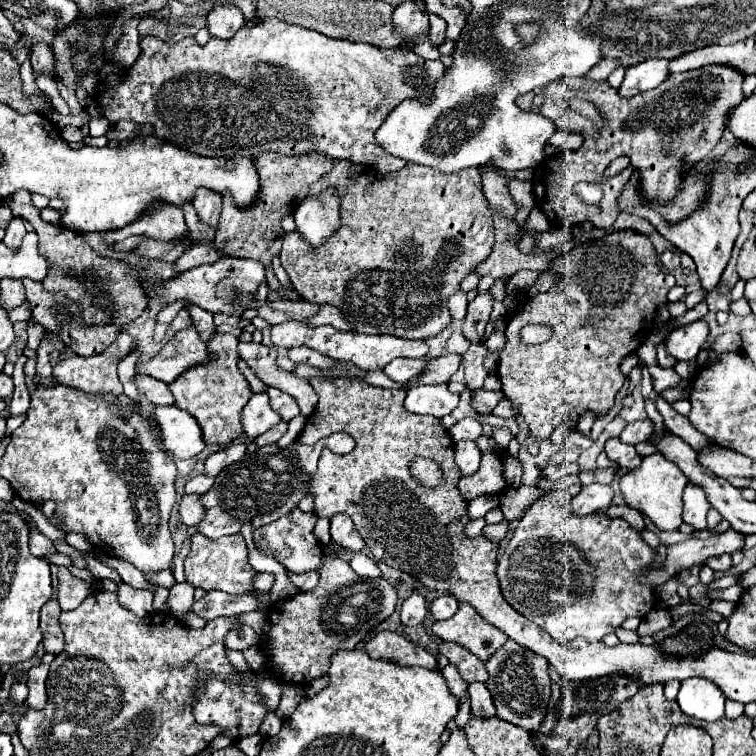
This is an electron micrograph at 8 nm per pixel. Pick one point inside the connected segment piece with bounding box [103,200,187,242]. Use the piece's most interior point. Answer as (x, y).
(164, 221)

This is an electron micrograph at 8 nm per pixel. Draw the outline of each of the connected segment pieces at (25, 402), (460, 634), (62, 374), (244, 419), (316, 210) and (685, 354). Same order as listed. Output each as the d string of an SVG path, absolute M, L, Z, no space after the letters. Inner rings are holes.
M21 356L15 364L15 372L13 372L13 382L15 382L15 392L13 398L9 402L9 414L17 416L17 414L25 414L29 410L29 390L25 386L25 374L23 374L23 366L25 366L27 358Z
M459 602L459 610L453 618L435 622L433 632L445 642L463 644L481 660L489 660L491 654L507 640L507 636L499 628L477 616L475 608L465 602Z
M121 334L107 352L97 356L71 356L53 366L53 378L59 384L79 388L83 392L123 392L123 386L117 378L117 364L131 352L131 336Z
M265 392L253 394L241 412L241 424L249 438L257 438L275 424L281 422L281 416L271 408L269 396Z
M333 186L317 196L307 196L293 214L297 222L297 232L305 240L309 240L311 246L323 244L341 226L339 208L341 196Z
M695 320L681 328L675 328L667 340L667 352L677 360L695 360L699 350L707 344L709 324L705 320Z

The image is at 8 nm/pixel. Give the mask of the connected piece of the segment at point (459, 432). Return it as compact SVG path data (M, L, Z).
M463 418L461 422L457 422L455 426L449 428L449 436L453 438L453 442L475 440L481 436L481 422L473 420L473 418Z

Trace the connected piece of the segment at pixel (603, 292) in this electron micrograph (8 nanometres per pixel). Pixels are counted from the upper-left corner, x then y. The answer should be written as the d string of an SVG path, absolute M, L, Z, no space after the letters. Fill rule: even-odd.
M615 230L615 232L611 232L611 234L607 234L607 236L599 238L599 240L589 240L589 242L585 242L585 244L581 244L581 246L575 246L575 248L573 248L571 252L567 252L565 256L557 256L557 258L553 258L553 260L549 262L549 272L557 276L557 284L555 284L549 292L543 292L543 294L537 294L535 298L529 298L527 304L525 304L525 308L523 308L515 318L509 320L507 330L505 330L507 344L505 344L505 348L501 350L501 358L499 358L499 366L497 366L497 376L499 376L501 384L503 384L503 394L505 394L511 402L517 402L517 404L519 404L519 414L523 414L523 418L525 418L525 422L527 422L527 426L529 426L531 436L535 436L535 438L539 438L539 440L545 440L545 438L549 438L549 436L553 434L553 430L555 430L557 426L561 426L561 424L571 426L573 422L577 422L577 420L579 420L579 414L585 412L585 410L591 410L591 412L595 412L595 414L599 416L599 414L605 414L605 412L609 412L609 410L613 408L615 396L617 396L617 392L621 390L621 386L623 386L623 382L625 382L625 376L621 374L621 368L619 368L619 366L621 366L621 360L623 360L625 356L637 352L637 348L643 344L643 340L633 340L633 338L641 332L641 328L643 328L643 338L651 334L653 322L655 322L655 316L657 316L657 308L667 302L667 292L669 292L669 290L675 286L675 282L677 282L671 272L663 270L663 268L657 266L657 264L659 264L659 256L657 256L657 250L655 250L653 242L649 240L649 236L645 236L645 234L641 234L641 232L635 232L635 230ZM525 324L549 324L549 326L553 328L553 336L551 336L547 342L543 342L543 344L537 344L537 346L523 346L523 344L519 342L519 330L521 330Z

